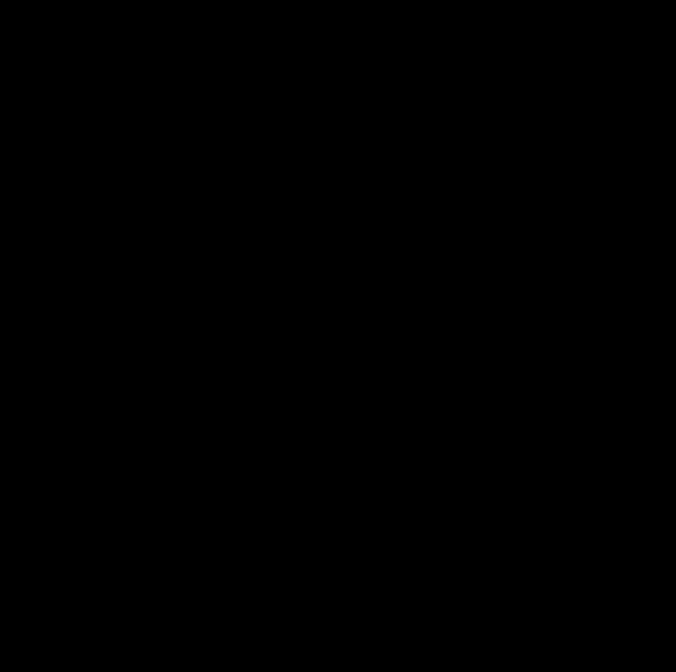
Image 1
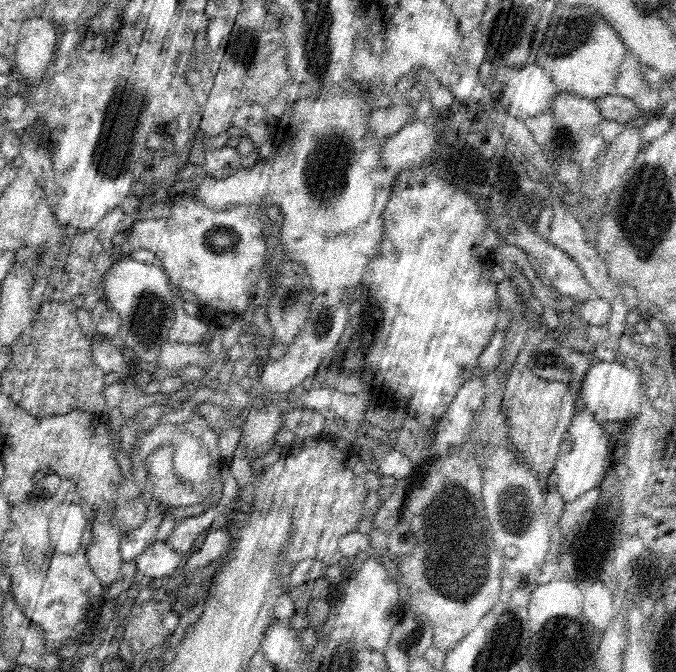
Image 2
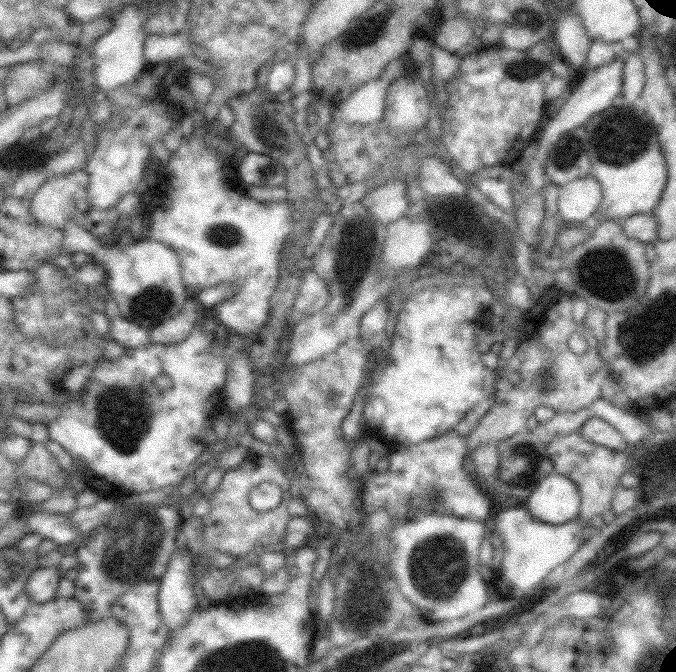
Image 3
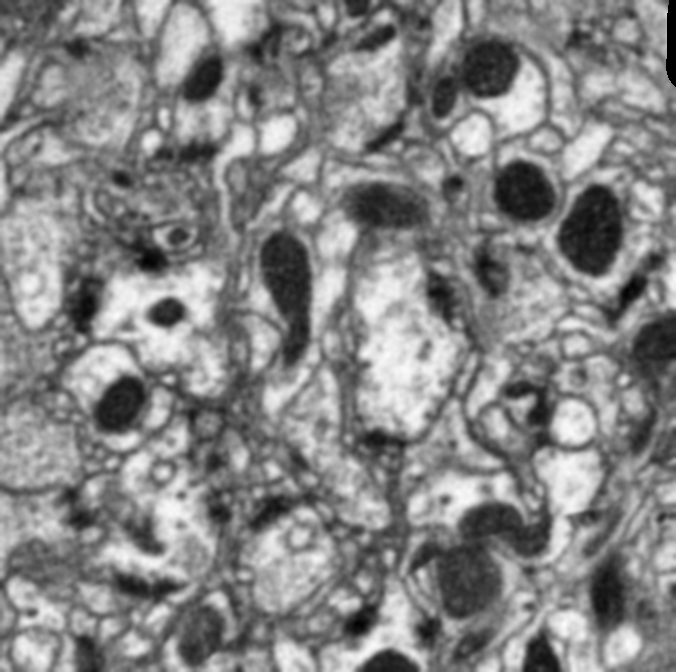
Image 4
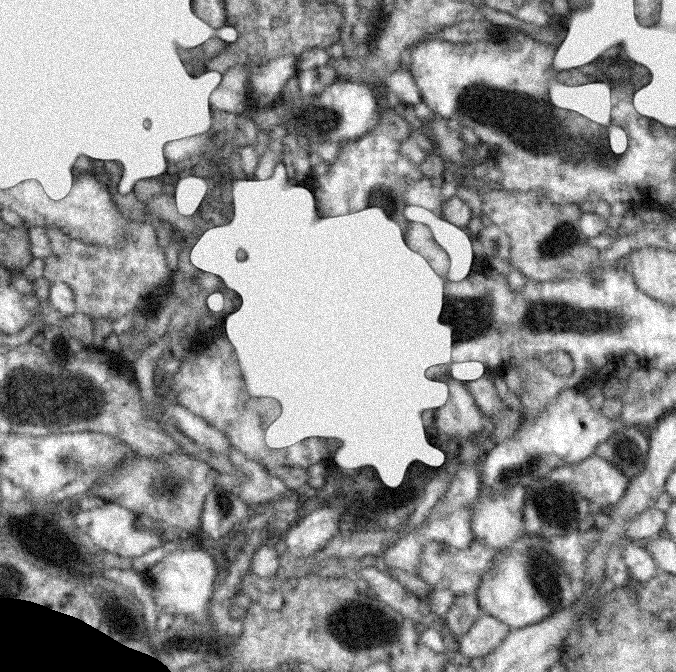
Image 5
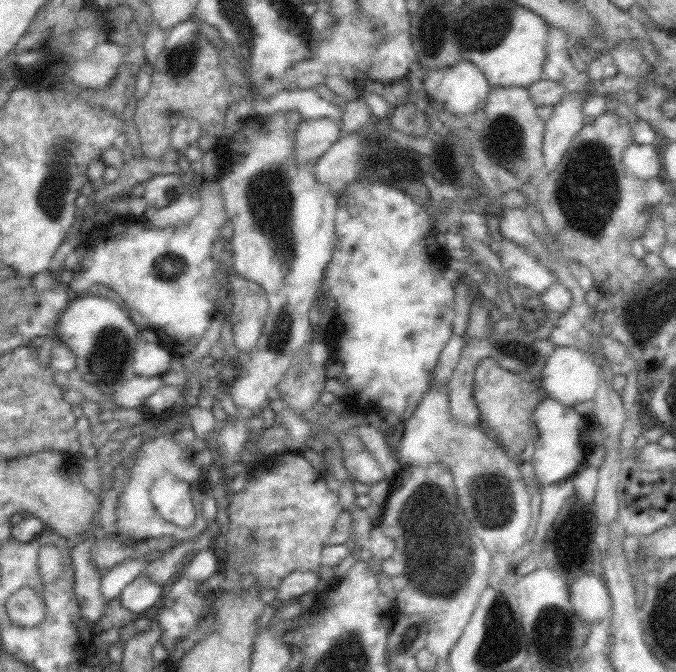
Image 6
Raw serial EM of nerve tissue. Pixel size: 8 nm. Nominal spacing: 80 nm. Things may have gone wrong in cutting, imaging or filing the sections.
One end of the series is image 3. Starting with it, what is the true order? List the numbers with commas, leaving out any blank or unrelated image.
3, 4, 6, 2, 5

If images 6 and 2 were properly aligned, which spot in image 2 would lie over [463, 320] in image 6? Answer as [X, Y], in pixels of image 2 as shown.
[505, 324]

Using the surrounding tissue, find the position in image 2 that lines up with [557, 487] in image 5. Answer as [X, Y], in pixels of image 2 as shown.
[485, 30]

